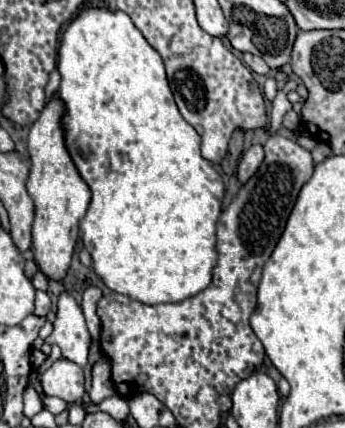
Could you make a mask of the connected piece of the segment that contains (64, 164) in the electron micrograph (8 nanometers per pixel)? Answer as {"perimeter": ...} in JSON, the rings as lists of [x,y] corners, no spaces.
{"perimeter":[[[53,99],[45,105],[41,117],[31,125],[29,131],[29,157],[31,173],[27,181],[29,197],[35,203],[35,221],[33,221],[33,255],[35,263],[47,279],[61,281],[71,265],[73,249],[79,235],[79,219],[85,215],[91,191],[87,183],[79,177],[63,139],[63,129],[59,119],[65,107],[59,99]]]}

